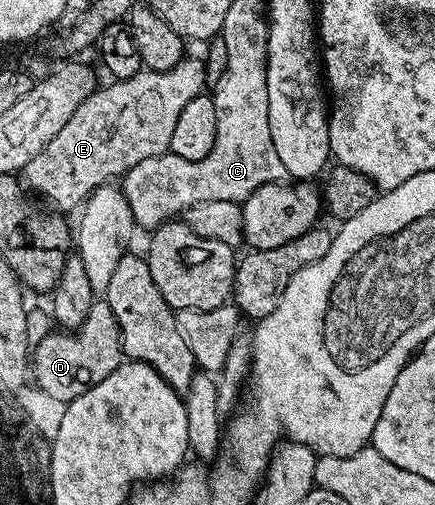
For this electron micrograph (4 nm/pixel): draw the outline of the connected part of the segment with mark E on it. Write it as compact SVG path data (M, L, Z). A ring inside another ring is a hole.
M186 56L179 64L166 70L142 68L135 76L119 78L110 83L110 86L105 86L102 90L101 87L94 89L93 94L87 96L87 100L79 104L79 108L75 108L75 116L71 116L71 120L67 120L67 124L59 128L58 134L49 141L47 148L43 148L43 152L39 152L35 160L25 165L24 185L34 195L42 194L43 197L50 198L58 211L76 211L98 186L120 179L131 168L135 168L135 164L151 160L151 156L169 153L171 132L179 120L179 112L183 112L183 107L206 89L205 63L200 57Z

